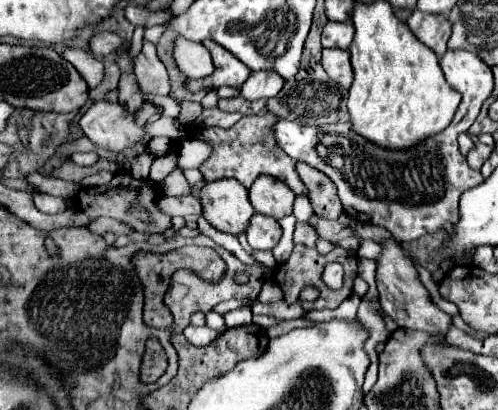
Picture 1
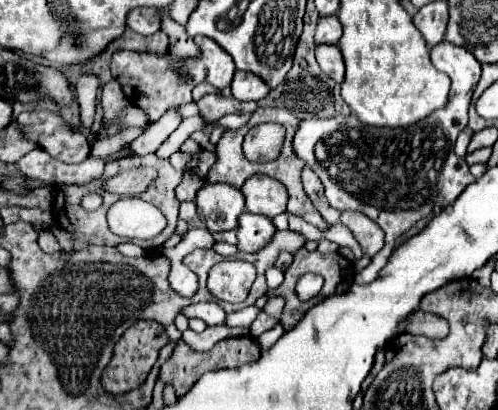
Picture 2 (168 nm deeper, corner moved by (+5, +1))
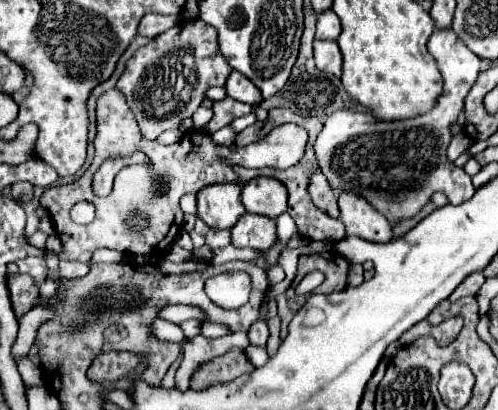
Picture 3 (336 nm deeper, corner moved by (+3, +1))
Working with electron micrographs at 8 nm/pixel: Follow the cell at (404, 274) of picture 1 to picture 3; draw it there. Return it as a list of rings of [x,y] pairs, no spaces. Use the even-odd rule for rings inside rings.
[[[339,194],[339,220],[345,224],[347,236],[359,236],[367,242],[383,244],[391,240],[391,226],[385,216],[377,214],[363,198],[355,194]]]

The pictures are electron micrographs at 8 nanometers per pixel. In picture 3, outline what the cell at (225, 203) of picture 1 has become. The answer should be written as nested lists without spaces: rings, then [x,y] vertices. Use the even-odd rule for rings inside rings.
[[[213,184],[197,192],[197,216],[211,228],[233,228],[243,214],[239,184]]]

